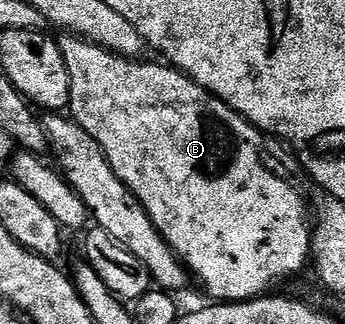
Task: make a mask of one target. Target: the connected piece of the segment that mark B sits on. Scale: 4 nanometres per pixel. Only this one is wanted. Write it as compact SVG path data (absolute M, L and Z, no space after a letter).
M78 35L64 36L64 41L58 42L59 50L63 53L65 67L69 71L69 83L71 84L71 104L69 113L73 120L84 129L90 137L99 144L100 151L105 159L113 167L113 171L127 184L127 190L143 204L143 209L151 216L151 222L155 224L172 253L183 262L189 270L190 276L195 277L207 288L207 293L219 303L234 303L237 301L250 301L264 296L274 287L278 281L286 277L295 277L303 268L308 268L312 260L311 239L313 236L312 218L307 218L307 205L303 197L287 181L274 177L265 166L259 162L259 145L261 134L254 125L247 122L246 117L236 115L220 97L212 97L210 93L197 84L191 77L180 73L178 69L167 63L154 65L144 59L132 59L120 57L112 53L110 49L102 45L94 45L92 41L85 41Z

